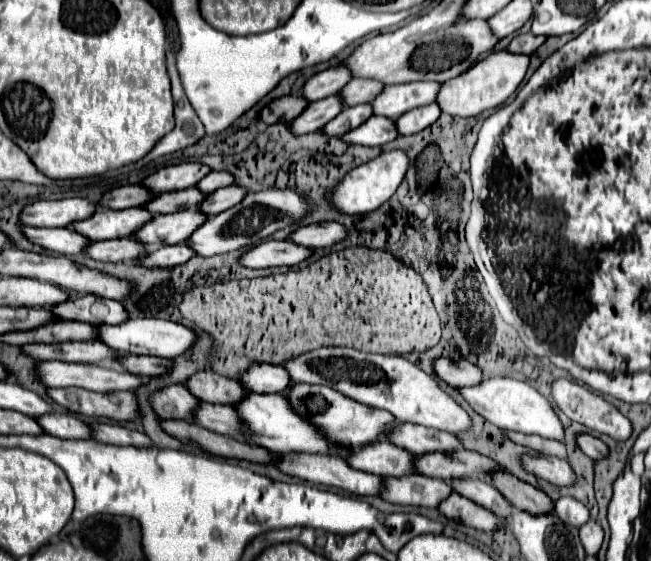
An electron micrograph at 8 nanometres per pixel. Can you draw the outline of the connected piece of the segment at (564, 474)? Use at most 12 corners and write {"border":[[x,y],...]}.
{"border":[[522,454],[522,468],[554,486],[570,486],[574,472],[554,456]]}

